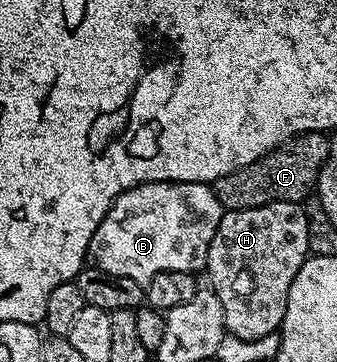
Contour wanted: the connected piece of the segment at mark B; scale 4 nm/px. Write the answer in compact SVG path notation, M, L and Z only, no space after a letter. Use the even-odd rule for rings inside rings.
M143 183L118 195L91 239L90 258L94 266L117 277L133 277L148 284L166 271L199 273L206 268L209 245L219 228L225 209L206 183Z

